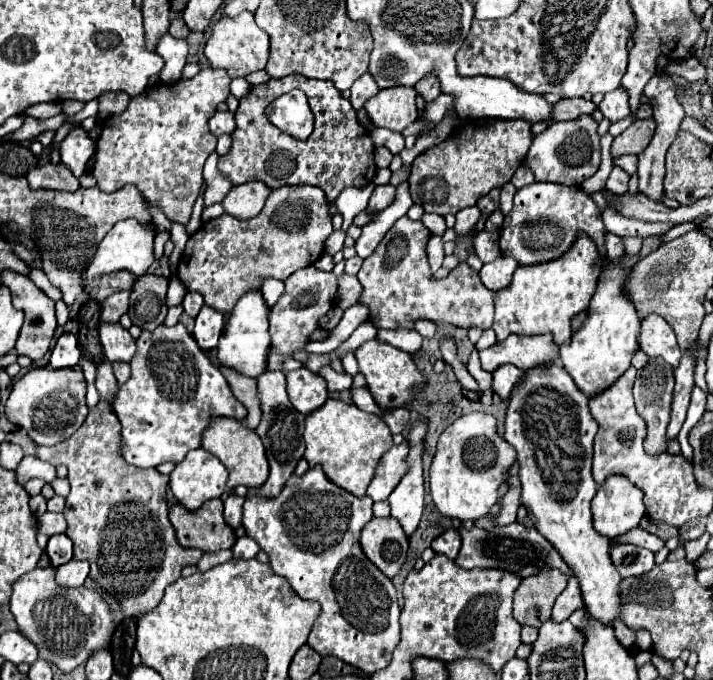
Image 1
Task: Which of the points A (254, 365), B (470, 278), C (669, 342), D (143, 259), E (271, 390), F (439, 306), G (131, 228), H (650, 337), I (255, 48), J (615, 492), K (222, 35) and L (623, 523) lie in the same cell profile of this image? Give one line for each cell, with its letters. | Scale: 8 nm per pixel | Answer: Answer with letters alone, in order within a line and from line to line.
A
B F
C H
D G
E
I K
J L

